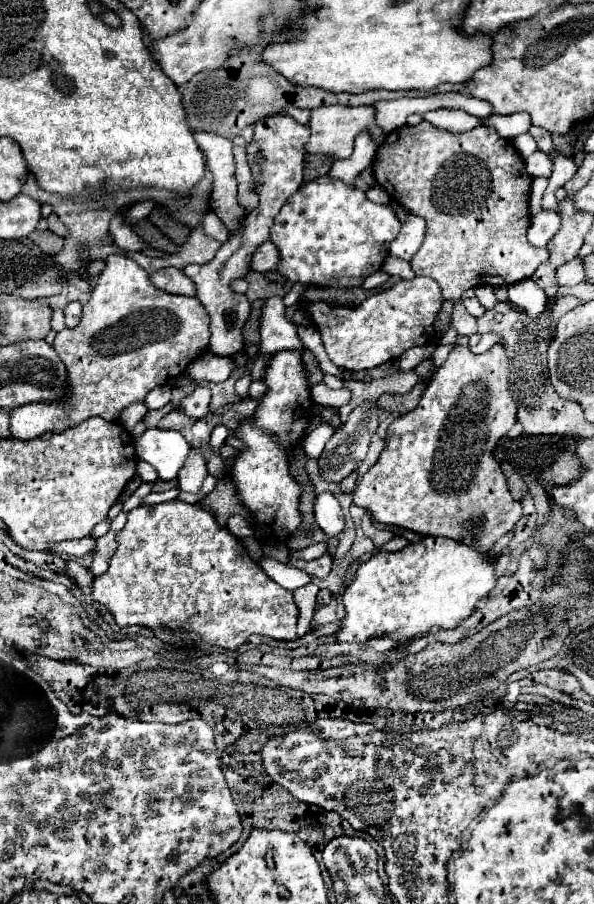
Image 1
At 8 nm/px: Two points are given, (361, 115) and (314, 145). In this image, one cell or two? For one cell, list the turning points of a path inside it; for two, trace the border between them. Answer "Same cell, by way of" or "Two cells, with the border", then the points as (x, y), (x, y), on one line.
Same cell, by way of (356, 123)

